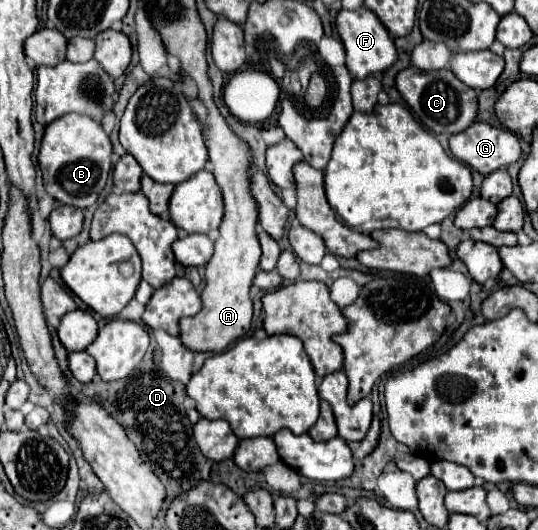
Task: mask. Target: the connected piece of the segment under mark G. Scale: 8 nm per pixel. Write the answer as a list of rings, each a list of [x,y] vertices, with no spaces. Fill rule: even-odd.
[[[473,123],[465,131],[451,135],[449,137],[449,149],[451,149],[455,159],[459,159],[461,163],[479,171],[481,175],[489,175],[497,169],[505,169],[507,165],[515,163],[521,157],[519,139],[507,129],[499,129],[499,127],[493,127],[487,123]]]

